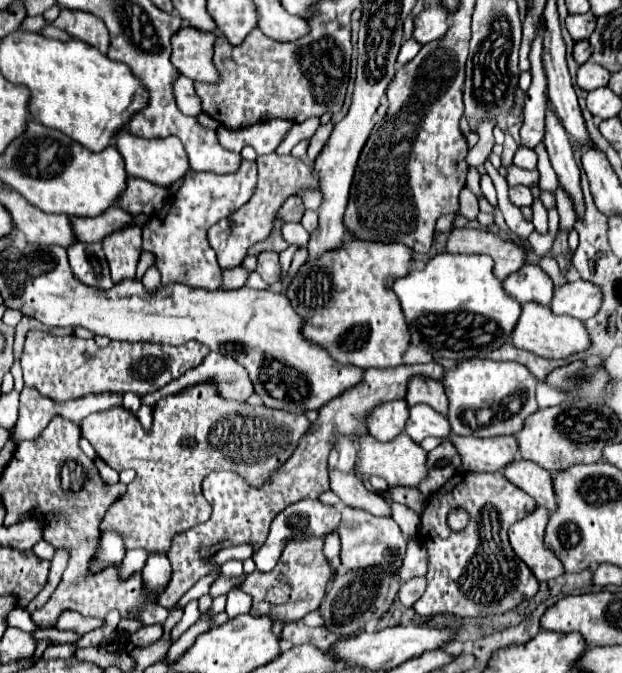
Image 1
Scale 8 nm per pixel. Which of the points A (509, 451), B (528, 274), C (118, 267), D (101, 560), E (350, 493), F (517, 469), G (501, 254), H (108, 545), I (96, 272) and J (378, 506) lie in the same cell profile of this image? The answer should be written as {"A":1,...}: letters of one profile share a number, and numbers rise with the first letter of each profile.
{"A":1,"B":2,"C":3,"D":4,"E":5,"F":6,"G":7,"H":4,"I":8,"J":5}

